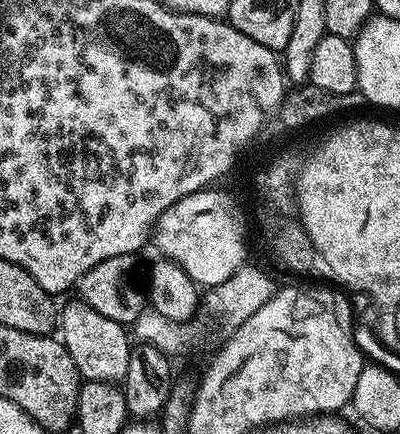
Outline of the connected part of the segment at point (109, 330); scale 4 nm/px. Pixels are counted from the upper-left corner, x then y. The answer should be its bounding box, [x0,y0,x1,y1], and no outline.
[58,302,133,383]

